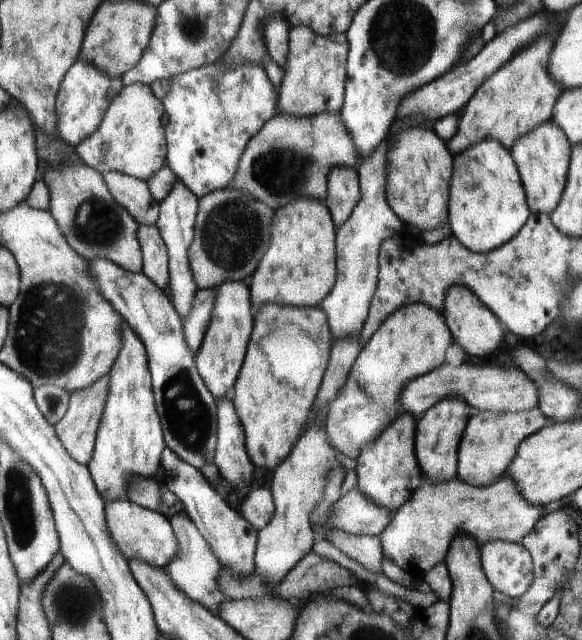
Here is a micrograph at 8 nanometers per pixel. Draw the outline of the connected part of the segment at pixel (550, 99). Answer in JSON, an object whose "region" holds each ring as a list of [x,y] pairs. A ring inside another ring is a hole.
{"region":[[[562,26],[557,27],[552,33],[539,38],[528,48],[520,50],[507,65],[497,70],[479,86],[470,102],[463,107],[456,133],[446,141],[447,149],[452,156],[464,152],[468,147],[484,139],[496,139],[510,150],[511,146],[524,134],[531,133],[536,127],[551,120],[556,101],[562,96],[562,84],[557,83],[554,76],[550,74],[550,56],[554,50],[555,38],[559,35],[561,28]]]}

